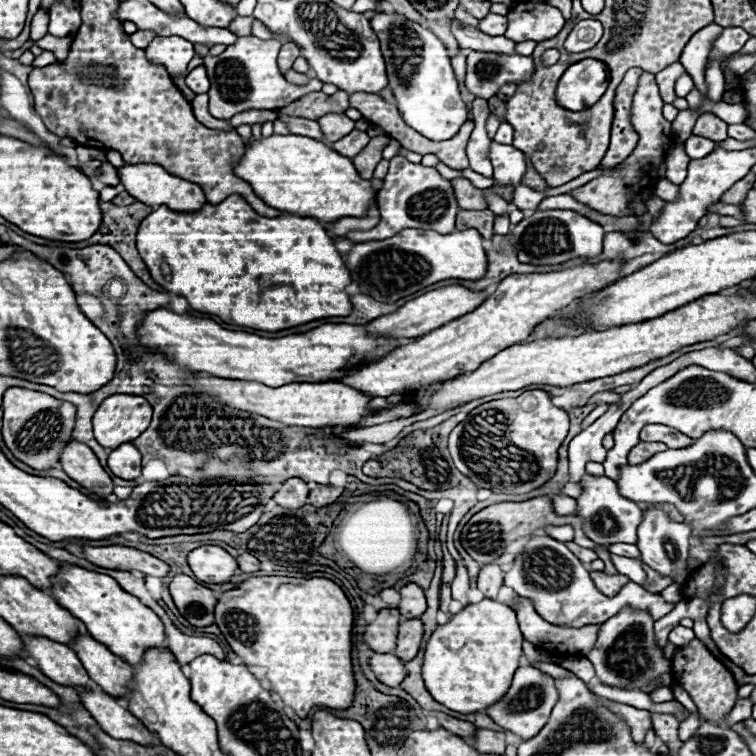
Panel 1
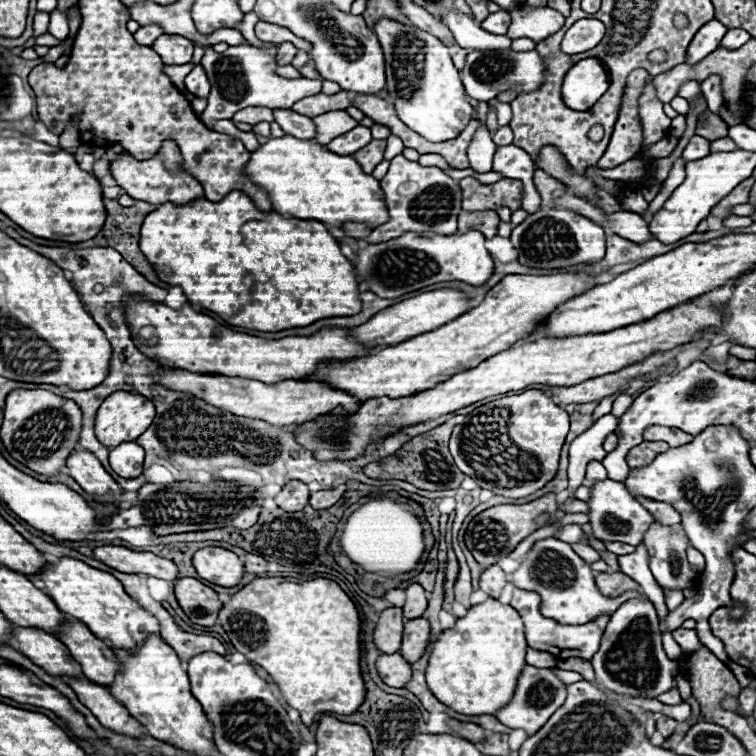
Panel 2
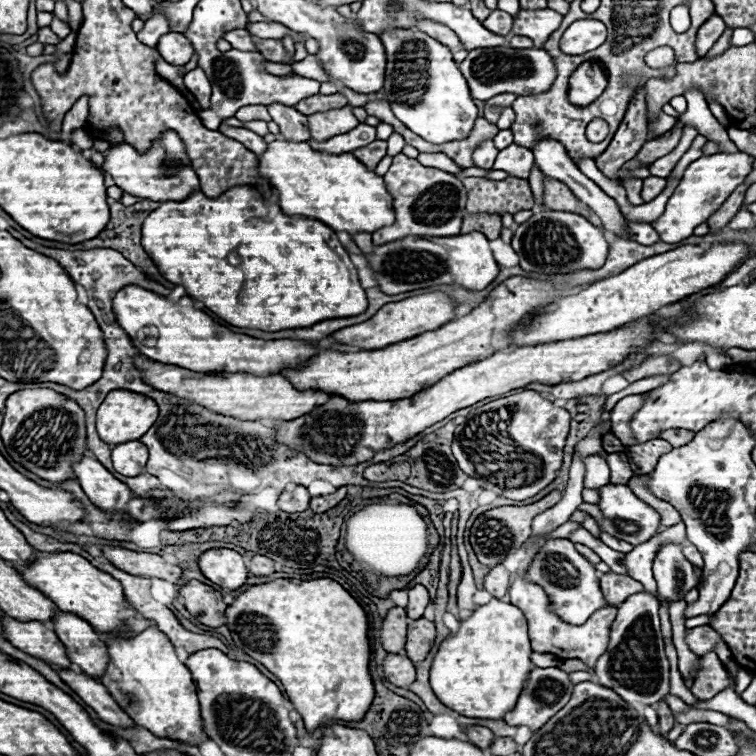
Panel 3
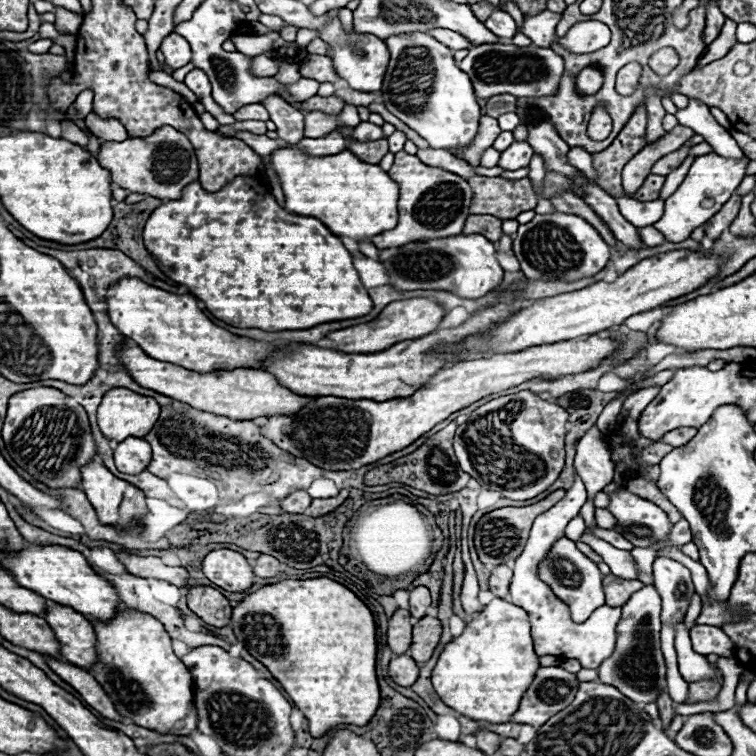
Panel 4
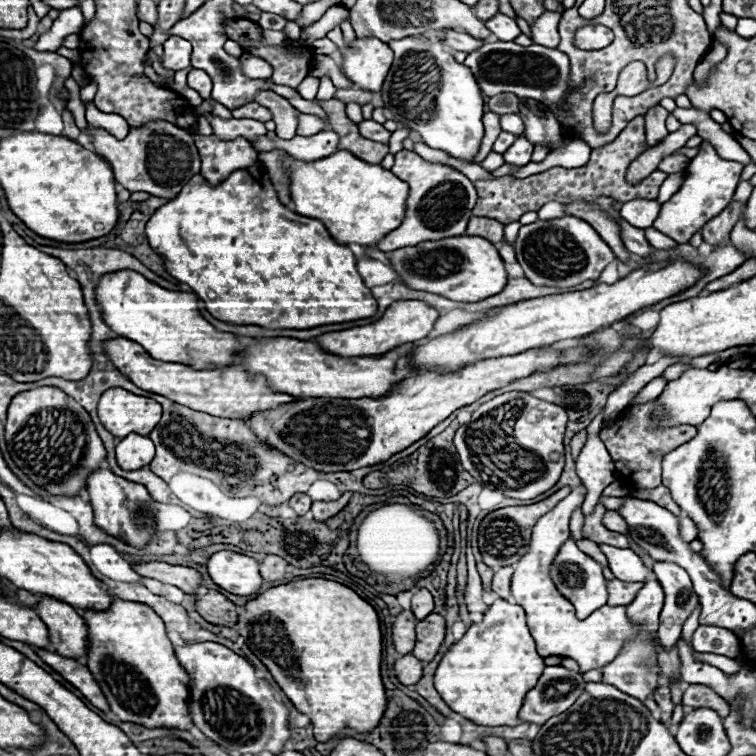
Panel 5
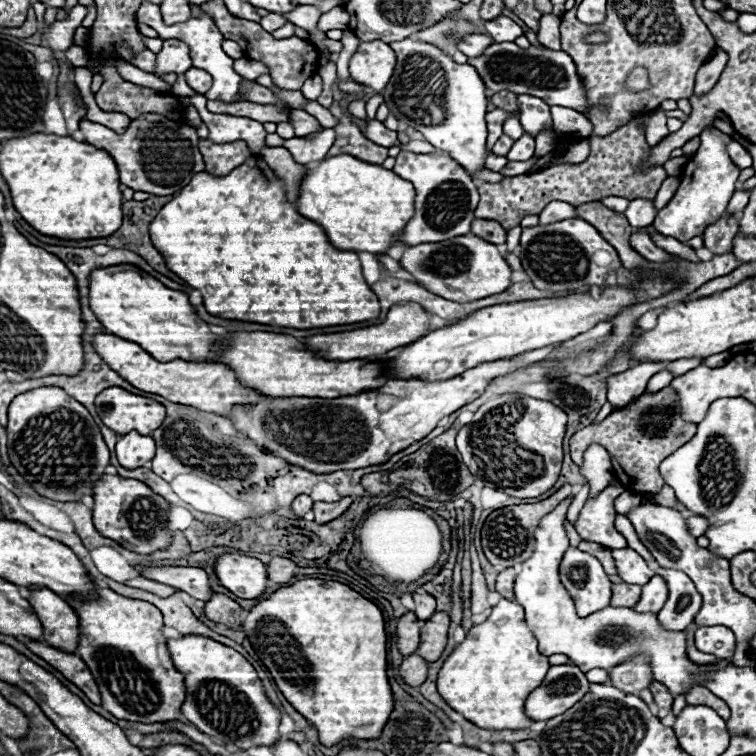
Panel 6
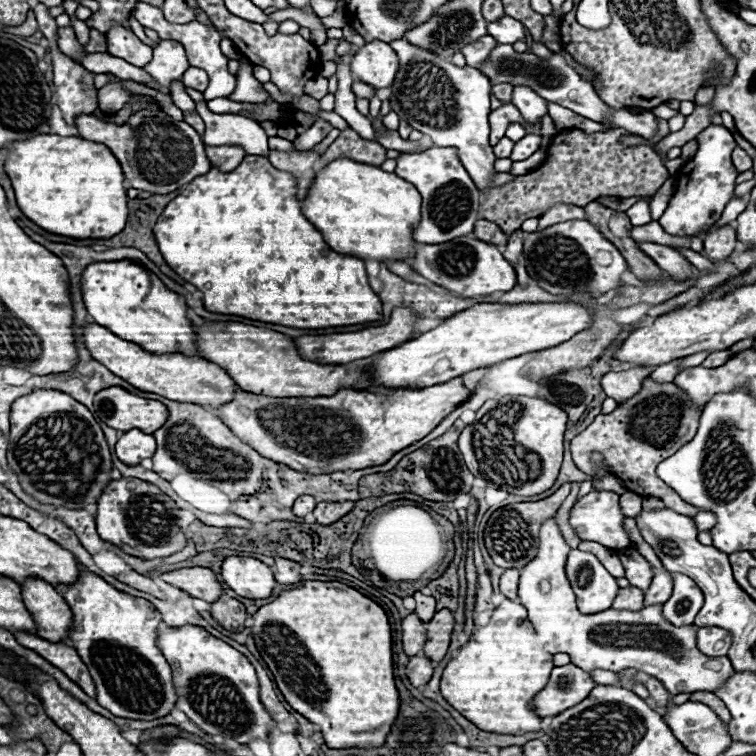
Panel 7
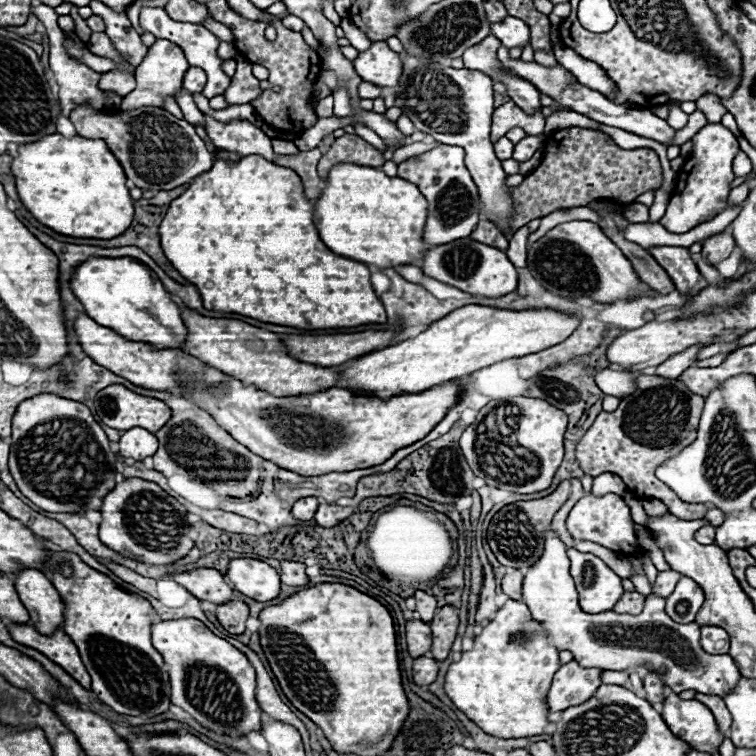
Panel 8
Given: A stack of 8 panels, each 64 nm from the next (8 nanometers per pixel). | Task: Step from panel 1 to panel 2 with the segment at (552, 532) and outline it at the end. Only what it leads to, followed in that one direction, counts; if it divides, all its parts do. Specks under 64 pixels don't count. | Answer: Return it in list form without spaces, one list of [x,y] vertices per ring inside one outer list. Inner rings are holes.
[[[568,524],[568,526],[562,526],[562,528],[560,528],[560,532],[556,534],[556,538],[558,538],[558,540],[566,540],[568,544],[578,542],[578,540],[580,540],[580,536],[582,536],[582,528],[580,528],[578,524]]]

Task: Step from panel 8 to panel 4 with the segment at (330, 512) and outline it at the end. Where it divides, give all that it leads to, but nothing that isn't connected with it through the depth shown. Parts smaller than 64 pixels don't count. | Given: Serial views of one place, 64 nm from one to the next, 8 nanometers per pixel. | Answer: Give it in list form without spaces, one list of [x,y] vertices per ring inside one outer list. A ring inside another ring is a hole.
[[[340,490],[340,494],[334,498],[316,498],[316,500],[312,500],[310,514],[312,516],[324,516],[324,514],[336,510],[346,498],[348,498],[348,490]]]

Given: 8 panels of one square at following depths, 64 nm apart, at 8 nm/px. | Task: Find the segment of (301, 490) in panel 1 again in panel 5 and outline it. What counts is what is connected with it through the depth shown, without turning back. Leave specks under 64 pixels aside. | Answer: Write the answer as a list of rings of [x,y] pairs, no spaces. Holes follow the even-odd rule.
[[[298,492],[298,494],[294,494],[294,496],[288,500],[288,504],[290,504],[290,508],[292,508],[298,516],[304,516],[304,514],[310,510],[312,500],[310,500],[310,496],[308,496],[308,494]]]

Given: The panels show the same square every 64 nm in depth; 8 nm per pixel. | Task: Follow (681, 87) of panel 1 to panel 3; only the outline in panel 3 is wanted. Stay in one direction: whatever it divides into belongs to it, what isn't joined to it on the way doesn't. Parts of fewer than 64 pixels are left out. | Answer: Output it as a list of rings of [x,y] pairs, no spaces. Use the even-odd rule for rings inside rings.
[[[690,88],[690,92],[684,92],[684,98],[688,100],[688,110],[684,114],[680,114],[678,118],[684,124],[692,124],[708,140],[718,142],[722,152],[738,152],[734,142],[730,142],[726,128],[710,114],[702,92],[698,92],[698,88]]]

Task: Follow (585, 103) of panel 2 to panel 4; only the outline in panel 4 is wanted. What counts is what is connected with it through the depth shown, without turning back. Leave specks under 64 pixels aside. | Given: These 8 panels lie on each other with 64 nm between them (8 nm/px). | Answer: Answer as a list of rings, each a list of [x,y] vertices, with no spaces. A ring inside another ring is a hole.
[[[584,68],[576,80],[576,92],[580,96],[596,94],[602,88],[602,72],[596,68]]]

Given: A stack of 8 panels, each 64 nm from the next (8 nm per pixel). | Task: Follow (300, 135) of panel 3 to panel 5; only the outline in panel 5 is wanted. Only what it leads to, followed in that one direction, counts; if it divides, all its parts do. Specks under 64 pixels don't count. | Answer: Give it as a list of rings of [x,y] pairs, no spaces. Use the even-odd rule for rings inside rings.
[[[260,92],[256,94],[254,102],[266,106],[272,112],[272,120],[276,122],[276,134],[282,140],[292,140],[298,130],[298,110],[290,106],[290,102],[274,92]]]

